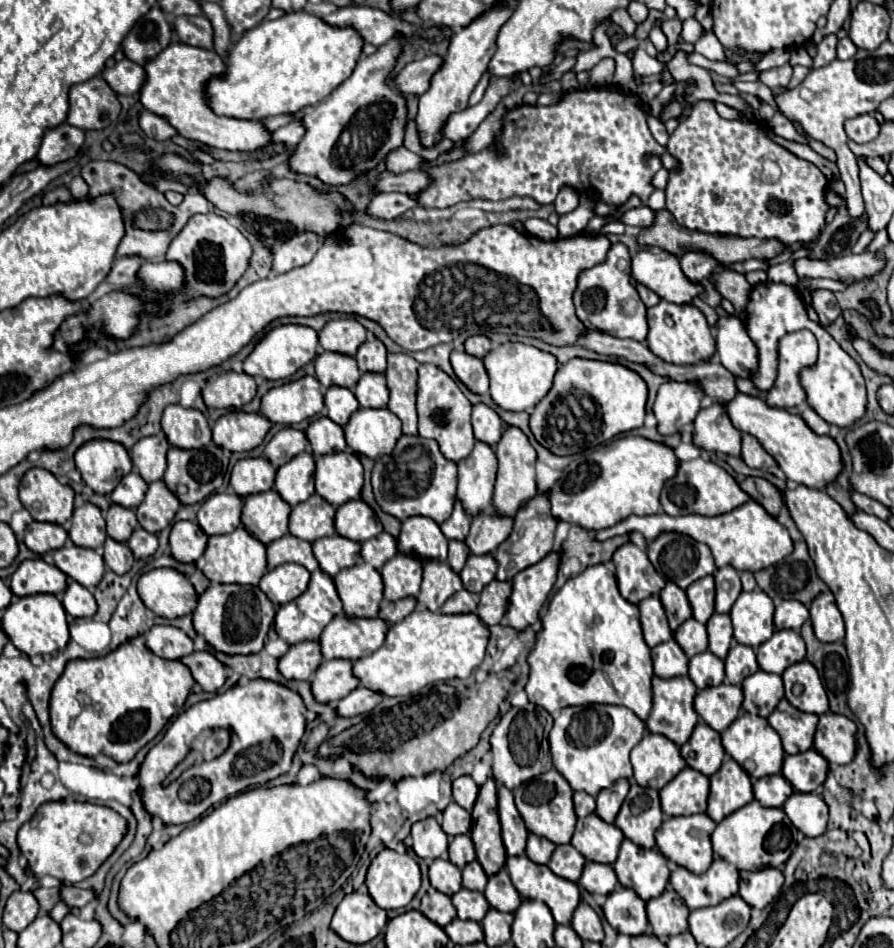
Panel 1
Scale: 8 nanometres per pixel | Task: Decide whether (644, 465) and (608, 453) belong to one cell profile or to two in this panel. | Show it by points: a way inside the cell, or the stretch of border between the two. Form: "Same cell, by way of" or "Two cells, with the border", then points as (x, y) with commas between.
Same cell, by way of (645, 461)

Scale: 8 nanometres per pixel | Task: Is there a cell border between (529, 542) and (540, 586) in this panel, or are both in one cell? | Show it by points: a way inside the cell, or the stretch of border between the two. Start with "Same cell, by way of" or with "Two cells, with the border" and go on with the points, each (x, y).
Two cells, with the border (511, 582), (517, 575), (517, 572), (525, 570), (531, 564), (536, 564), (549, 552), (553, 551)

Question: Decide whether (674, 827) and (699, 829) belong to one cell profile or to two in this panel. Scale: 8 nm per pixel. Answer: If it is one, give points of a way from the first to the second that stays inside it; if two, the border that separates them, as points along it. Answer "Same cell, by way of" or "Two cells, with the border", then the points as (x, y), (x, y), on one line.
Same cell, by way of (694, 820)

